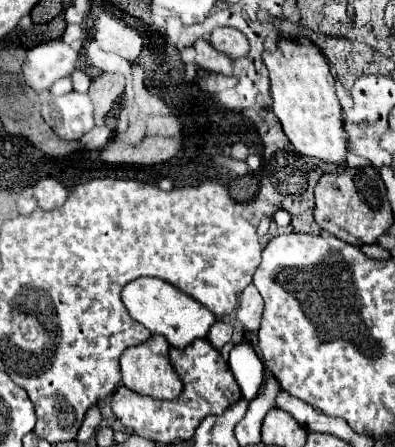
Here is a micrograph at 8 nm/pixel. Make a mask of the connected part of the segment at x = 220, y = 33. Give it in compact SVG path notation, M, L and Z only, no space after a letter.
M214 28L210 44L230 58L242 58L248 54L248 40L234 28Z

